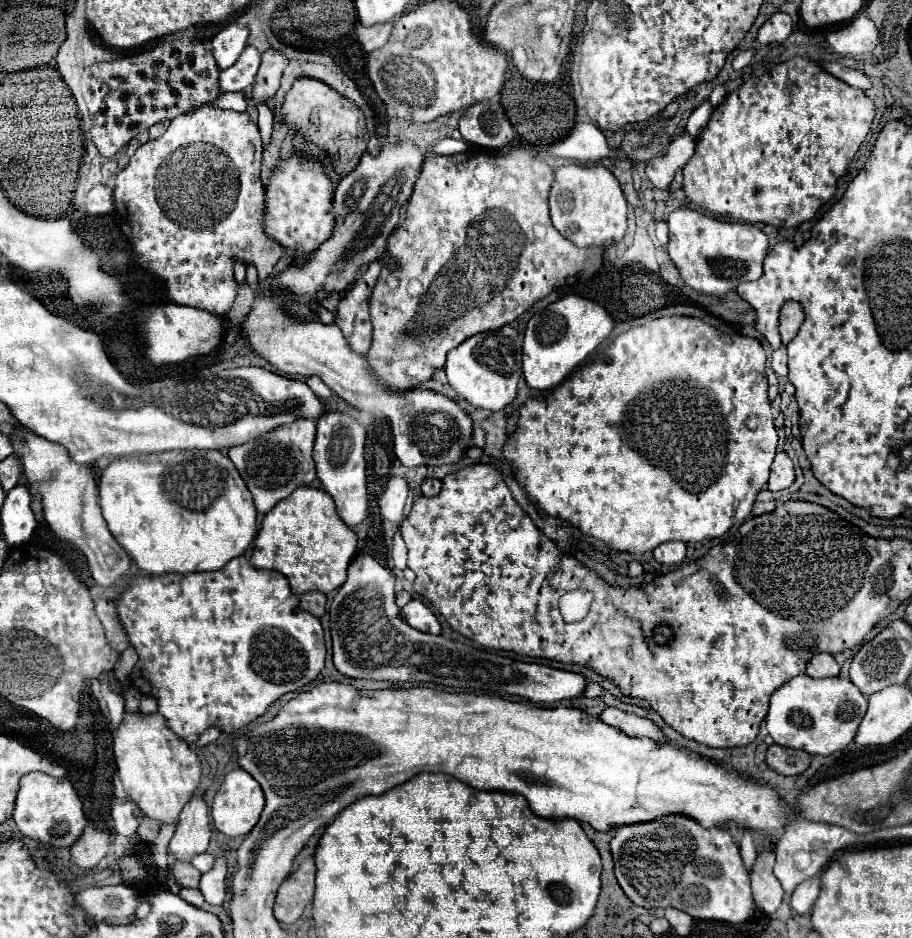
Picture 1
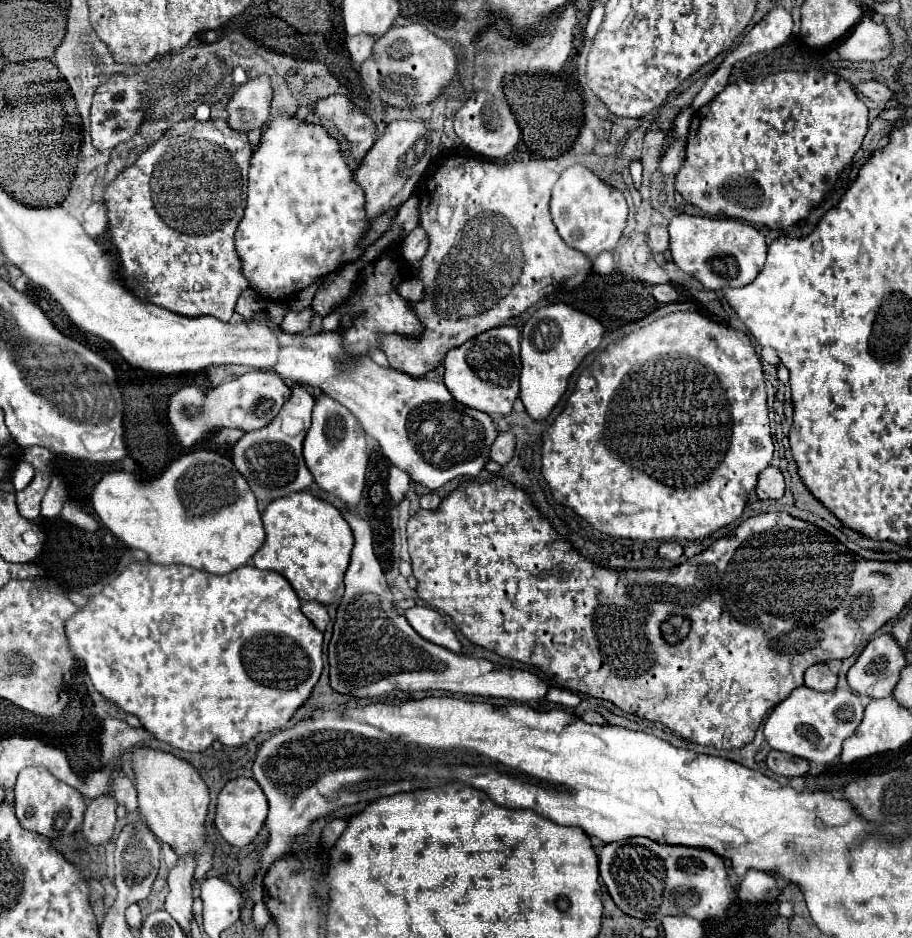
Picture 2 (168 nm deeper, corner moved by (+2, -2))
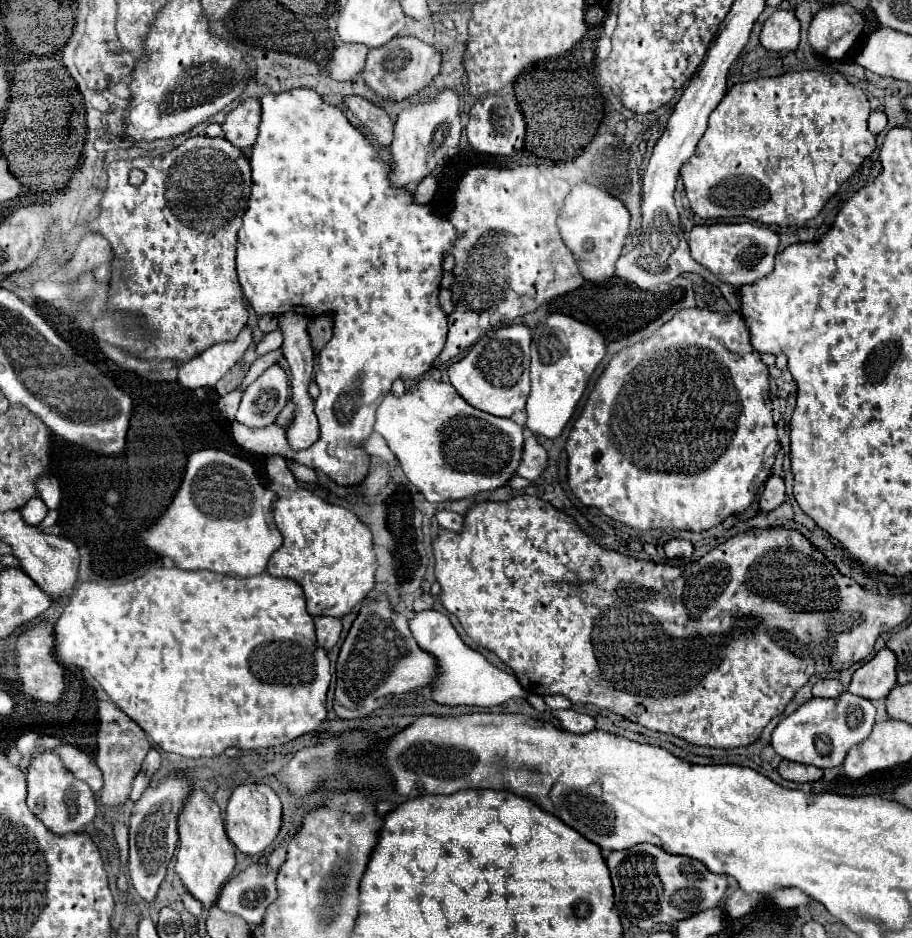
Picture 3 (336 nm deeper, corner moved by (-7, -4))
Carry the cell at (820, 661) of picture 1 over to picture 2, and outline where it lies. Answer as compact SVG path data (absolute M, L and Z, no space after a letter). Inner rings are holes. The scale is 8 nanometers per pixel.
M815 663L805 671L805 685L815 691L831 691L837 687L837 675L827 663Z

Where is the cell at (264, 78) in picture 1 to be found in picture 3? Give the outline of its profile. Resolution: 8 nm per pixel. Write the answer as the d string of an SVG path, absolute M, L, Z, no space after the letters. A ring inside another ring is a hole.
M246 99L232 113L228 113L226 123L222 125L224 137L238 149L246 151L254 145L260 125L260 101Z

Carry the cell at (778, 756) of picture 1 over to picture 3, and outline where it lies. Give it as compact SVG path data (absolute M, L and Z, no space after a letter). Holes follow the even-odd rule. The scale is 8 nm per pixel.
M782 761L778 767L778 773L794 783L814 783L822 777L822 771L812 767L812 765L800 765L792 761Z

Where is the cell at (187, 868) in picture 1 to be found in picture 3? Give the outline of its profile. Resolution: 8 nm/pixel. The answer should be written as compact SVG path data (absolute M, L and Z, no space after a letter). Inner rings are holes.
M194 789L188 797L182 813L180 813L180 843L176 849L176 875L180 877L184 889L202 903L204 909L210 909L224 887L224 883L230 879L236 857L234 857L234 845L228 841L228 835L224 833L224 821L220 815L220 807L202 791Z

